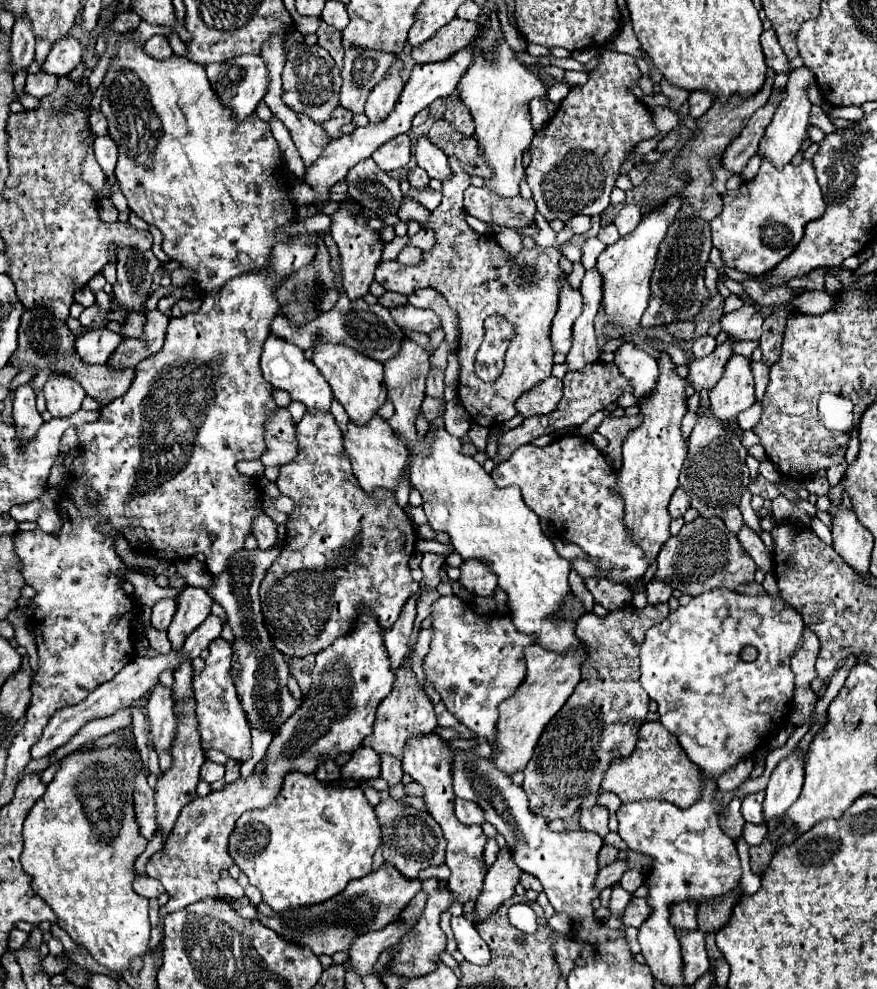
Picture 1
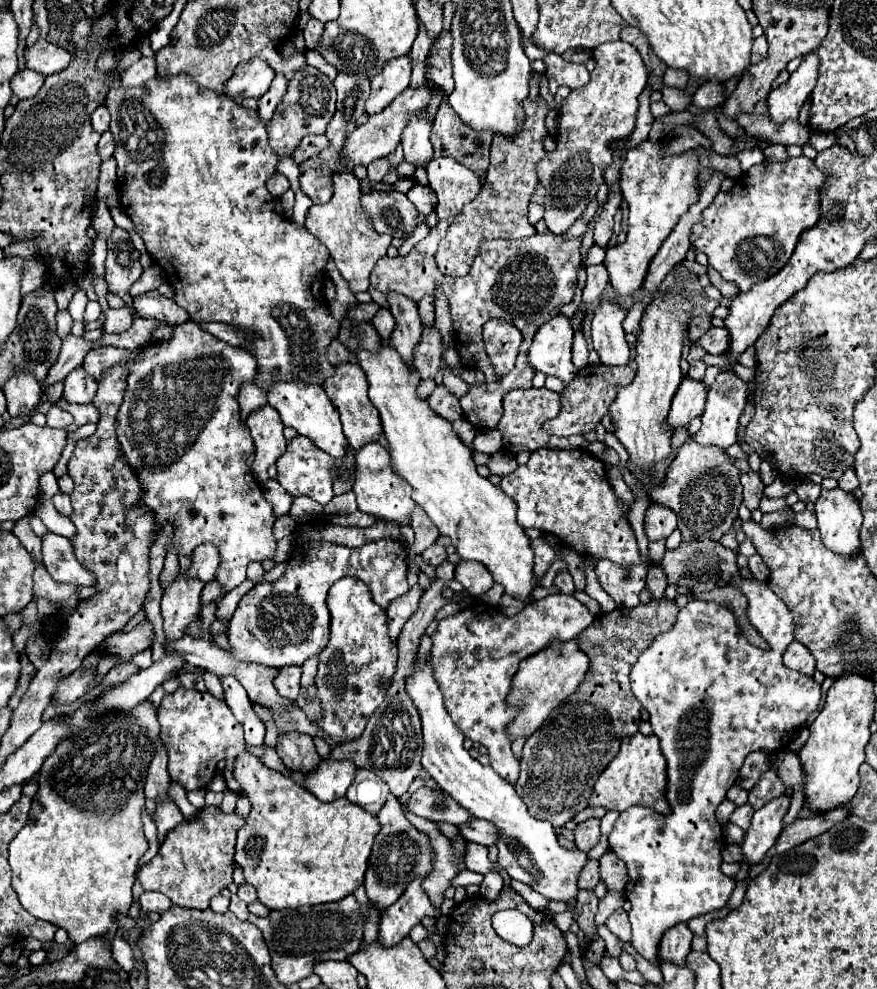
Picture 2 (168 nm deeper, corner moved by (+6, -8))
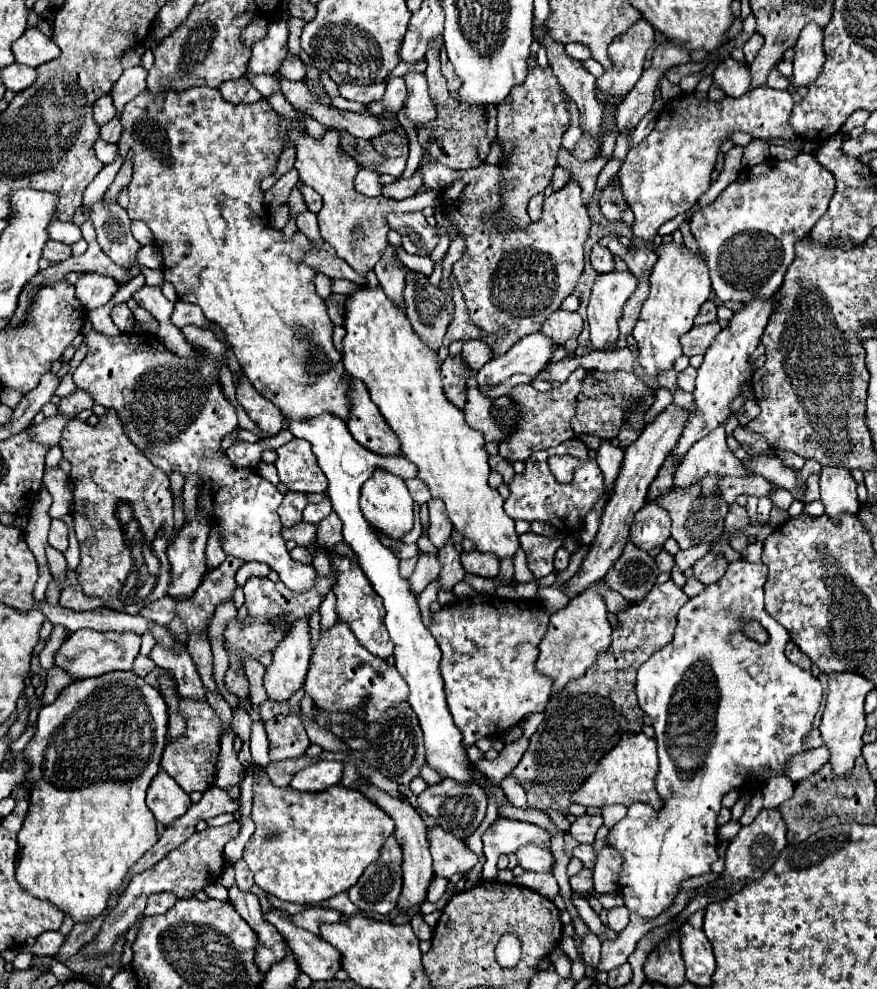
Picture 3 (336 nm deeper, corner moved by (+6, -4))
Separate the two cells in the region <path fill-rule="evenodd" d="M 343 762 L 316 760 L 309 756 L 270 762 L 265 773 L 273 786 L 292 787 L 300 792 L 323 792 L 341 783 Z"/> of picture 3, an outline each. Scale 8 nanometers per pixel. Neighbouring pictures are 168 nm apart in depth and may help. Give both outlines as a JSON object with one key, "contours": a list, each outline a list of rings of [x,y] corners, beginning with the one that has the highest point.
{"contours":[[[[301,756],[301,758],[283,760],[278,762],[270,762],[265,773],[268,775],[273,786],[276,787],[289,787],[292,777],[298,772],[301,772],[303,768],[309,766],[311,763],[315,763],[316,759],[309,756]]],[[[316,760],[315,763],[311,763],[294,775],[289,787],[300,792],[323,792],[341,783],[343,768],[343,762]]]]}

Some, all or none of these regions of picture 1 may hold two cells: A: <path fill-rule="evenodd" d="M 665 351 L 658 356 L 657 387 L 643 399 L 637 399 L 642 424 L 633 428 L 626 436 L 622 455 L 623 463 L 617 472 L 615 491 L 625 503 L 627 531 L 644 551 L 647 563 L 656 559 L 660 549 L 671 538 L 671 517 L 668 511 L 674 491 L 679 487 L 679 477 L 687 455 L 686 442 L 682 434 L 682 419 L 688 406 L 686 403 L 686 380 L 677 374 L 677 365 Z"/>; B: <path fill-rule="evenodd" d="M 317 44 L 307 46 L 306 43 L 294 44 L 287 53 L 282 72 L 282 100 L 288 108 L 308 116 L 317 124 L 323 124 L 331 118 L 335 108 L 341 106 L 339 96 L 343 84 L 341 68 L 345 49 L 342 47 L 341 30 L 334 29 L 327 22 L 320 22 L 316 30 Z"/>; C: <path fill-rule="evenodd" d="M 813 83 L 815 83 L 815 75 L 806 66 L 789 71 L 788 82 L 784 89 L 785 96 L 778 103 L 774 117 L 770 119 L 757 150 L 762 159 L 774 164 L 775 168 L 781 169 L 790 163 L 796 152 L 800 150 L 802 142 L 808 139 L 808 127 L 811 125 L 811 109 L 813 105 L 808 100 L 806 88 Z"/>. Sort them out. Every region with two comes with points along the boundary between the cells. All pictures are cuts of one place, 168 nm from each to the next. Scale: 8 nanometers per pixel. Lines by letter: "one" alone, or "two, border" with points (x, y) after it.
A: one
B: two, border (317, 45), (320, 45), (329, 54), (340, 69)
C: one

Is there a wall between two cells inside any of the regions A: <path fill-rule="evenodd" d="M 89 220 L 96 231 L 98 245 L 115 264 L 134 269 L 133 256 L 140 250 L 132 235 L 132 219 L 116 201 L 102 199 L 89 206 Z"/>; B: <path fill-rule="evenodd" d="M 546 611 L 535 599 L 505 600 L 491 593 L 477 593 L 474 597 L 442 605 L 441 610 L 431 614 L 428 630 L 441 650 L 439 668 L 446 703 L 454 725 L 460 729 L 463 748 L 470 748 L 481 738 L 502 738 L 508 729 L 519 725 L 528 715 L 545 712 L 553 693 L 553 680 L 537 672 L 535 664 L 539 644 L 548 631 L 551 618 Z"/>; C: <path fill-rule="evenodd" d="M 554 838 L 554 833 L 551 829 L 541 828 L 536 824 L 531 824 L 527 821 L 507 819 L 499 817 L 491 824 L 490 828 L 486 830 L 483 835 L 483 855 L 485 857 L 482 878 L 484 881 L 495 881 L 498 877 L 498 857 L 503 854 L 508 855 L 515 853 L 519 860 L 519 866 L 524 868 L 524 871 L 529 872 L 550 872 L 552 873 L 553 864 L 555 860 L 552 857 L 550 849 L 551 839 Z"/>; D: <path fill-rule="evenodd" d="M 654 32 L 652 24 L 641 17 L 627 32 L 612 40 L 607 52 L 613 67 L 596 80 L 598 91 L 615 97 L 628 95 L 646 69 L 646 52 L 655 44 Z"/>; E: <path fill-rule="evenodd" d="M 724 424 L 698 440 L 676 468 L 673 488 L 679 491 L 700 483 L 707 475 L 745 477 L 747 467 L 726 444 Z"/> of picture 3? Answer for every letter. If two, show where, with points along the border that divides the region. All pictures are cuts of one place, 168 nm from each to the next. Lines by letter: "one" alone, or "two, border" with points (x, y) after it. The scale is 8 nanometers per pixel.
A: one
B: one
C: two, border (549, 846), (523, 846), (515, 853)
D: one
E: one

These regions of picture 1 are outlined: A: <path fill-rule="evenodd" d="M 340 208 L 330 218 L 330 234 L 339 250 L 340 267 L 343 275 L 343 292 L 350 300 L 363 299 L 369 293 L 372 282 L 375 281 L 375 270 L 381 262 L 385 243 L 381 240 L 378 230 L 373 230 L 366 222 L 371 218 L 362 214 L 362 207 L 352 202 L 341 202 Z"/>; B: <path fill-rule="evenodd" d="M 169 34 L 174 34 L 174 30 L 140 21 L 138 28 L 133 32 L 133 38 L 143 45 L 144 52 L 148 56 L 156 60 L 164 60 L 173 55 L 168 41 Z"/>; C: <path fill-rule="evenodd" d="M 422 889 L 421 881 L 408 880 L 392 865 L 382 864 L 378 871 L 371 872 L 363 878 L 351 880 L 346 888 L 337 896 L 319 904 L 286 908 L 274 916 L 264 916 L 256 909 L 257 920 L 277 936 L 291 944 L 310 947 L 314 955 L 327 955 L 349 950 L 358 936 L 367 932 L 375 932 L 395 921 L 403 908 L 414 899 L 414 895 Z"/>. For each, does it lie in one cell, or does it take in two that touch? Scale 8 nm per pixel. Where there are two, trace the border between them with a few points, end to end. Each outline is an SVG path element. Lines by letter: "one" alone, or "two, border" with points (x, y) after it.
A: one
B: two, border (167, 37), (163, 34), (155, 34), (142, 44)
C: one

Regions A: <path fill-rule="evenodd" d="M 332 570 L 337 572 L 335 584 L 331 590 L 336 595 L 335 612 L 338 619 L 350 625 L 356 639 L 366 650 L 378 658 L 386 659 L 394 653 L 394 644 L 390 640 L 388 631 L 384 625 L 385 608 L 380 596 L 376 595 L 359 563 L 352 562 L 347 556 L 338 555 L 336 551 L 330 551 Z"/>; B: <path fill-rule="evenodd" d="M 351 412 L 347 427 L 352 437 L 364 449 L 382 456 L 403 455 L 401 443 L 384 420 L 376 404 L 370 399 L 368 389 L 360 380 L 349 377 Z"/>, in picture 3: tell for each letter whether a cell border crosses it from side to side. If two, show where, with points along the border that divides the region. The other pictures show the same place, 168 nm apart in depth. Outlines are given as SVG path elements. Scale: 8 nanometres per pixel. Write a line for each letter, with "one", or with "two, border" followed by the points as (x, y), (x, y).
A: one
B: one

